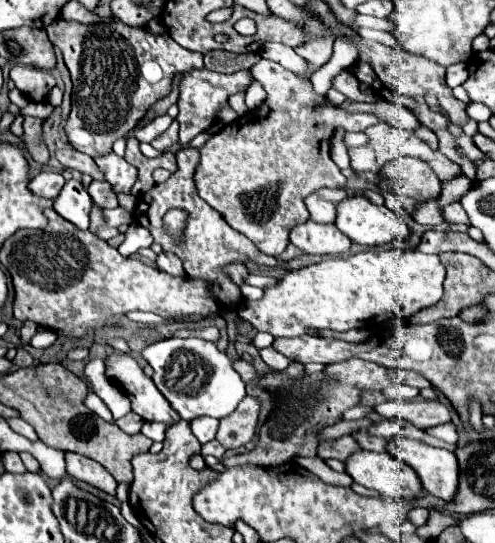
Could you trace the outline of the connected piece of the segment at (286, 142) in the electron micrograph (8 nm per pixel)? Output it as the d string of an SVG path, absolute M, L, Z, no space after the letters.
M259 60L253 68L251 68L251 74L255 76L255 80L259 80L263 84L263 88L267 90L267 100L265 104L255 110L255 112L247 112L243 118L237 118L233 124L225 126L221 132L217 132L213 138L207 140L207 144L201 146L201 162L197 166L197 172L195 172L195 184L197 184L197 192L199 196L209 202L217 212L221 212L221 216L227 220L229 226L233 226L235 230L239 230L241 234L245 234L263 254L269 254L269 256L279 256L285 252L285 248L289 246L289 232L295 228L295 224L303 224L305 220L309 220L309 210L305 208L305 196L309 196L311 192L315 192L317 188L345 188L345 182L347 178L341 174L341 170L335 166L335 162L331 160L329 156L329 148L331 148L331 136L335 132L337 126L343 126L347 132L363 132L365 128L373 126L373 124L379 124L381 118L375 116L375 114L347 114L343 112L341 108L333 106L325 96L317 96L311 88L311 82L303 82L299 80L295 74L271 74L271 60Z

